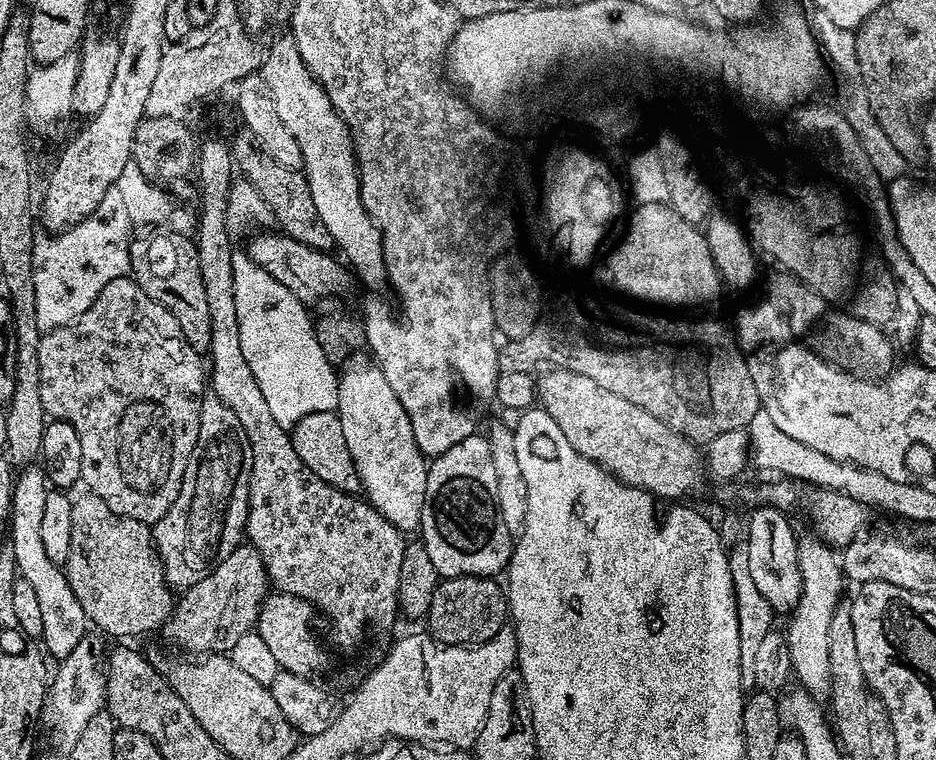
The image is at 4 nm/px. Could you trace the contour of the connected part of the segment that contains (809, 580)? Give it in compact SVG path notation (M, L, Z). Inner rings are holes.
M815 535L799 541L798 566L802 588L800 601L790 613L792 620L786 627L788 653L795 679L800 679L799 687L804 689L817 702L829 699L831 690L830 661L829 661L829 627L835 610L842 603L840 595L844 592L846 577L842 571L841 561L837 553L829 545ZM836 555L836 556L835 556Z

